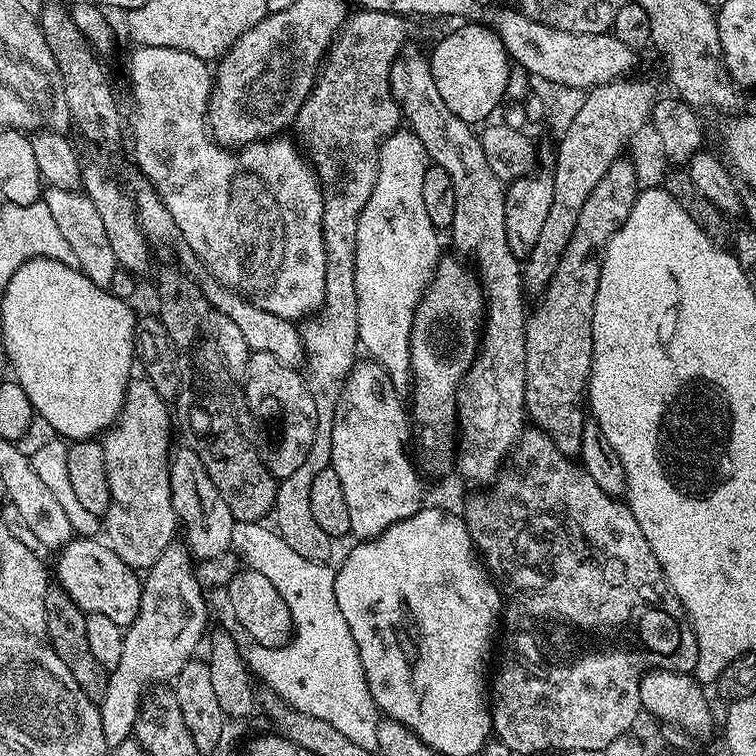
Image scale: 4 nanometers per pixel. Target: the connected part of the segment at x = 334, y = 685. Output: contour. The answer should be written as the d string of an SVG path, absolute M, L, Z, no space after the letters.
M238 530L232 536L231 551L241 552L251 571L266 574L266 578L274 582L274 590L282 594L292 615L294 631L288 643L281 648L252 644L250 650L247 649L246 659L255 679L259 683L261 680L294 710L330 722L330 726L346 734L350 742L375 753L382 716L368 689L354 634L350 634L350 626L346 626L346 618L342 618L342 610L338 610L338 598L334 598L336 568L328 562L302 558L276 530Z

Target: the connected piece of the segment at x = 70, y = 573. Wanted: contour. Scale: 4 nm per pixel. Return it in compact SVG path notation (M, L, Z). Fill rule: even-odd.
M73 538L60 548L56 572L54 568L54 580L83 612L103 614L113 622L118 622L120 628L127 630L138 618L142 580L139 575L136 577L135 570L119 556L121 553L115 547L109 546L103 539L100 540Z

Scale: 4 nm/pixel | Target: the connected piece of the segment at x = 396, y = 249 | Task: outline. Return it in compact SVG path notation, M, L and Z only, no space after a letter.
M397 130L390 133L380 144L378 178L374 190L358 218L356 227L356 301L358 308L364 308L362 320L380 320L380 353L375 359L383 364L385 371L392 376L397 390L409 387L412 378L412 333L417 305L420 303L442 259L440 252L441 233L430 222L426 206L422 203L422 182L430 166L426 146L410 130Z

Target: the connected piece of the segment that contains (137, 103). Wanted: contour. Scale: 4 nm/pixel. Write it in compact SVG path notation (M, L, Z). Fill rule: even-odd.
M136 46L131 50L128 84L132 87L136 164L145 176L143 179L160 195L166 210L173 216L179 237L212 271L209 273L213 279L278 318L300 322L323 309L326 286L324 195L309 157L296 149L295 139L287 140L284 134L235 150L217 144L206 119L214 83L209 61L186 50L162 46Z

